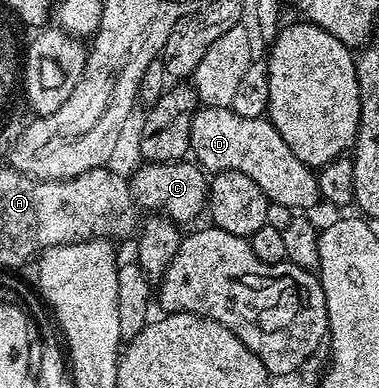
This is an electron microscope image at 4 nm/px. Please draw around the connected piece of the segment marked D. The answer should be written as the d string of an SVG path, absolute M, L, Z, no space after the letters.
M203 106L195 111L191 118L191 149L194 161L198 163L204 171L218 172L221 170L232 170L241 172L265 192L268 203L284 206L287 212L307 212L310 206L320 205L319 180L316 171L312 167L305 165L281 140L281 132L266 117L250 118L247 114L238 114L231 106Z

